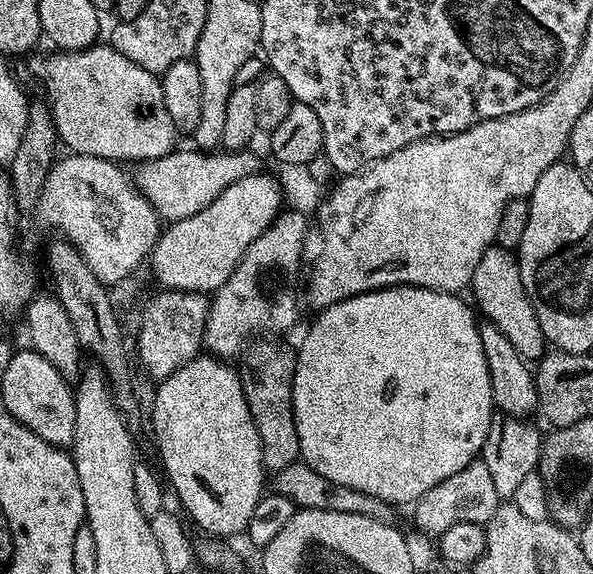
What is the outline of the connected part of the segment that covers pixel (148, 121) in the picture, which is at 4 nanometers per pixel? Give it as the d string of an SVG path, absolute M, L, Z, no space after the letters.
M96 43L88 49L51 51L44 61L36 63L35 73L43 80L43 89L47 92L45 100L51 106L59 140L71 148L68 150L72 154L84 153L116 163L138 163L161 159L161 155L176 148L177 131L173 127L173 119L169 119L169 111L165 111L160 78L145 71L145 67L137 67L133 59L125 59L125 55L109 43Z

